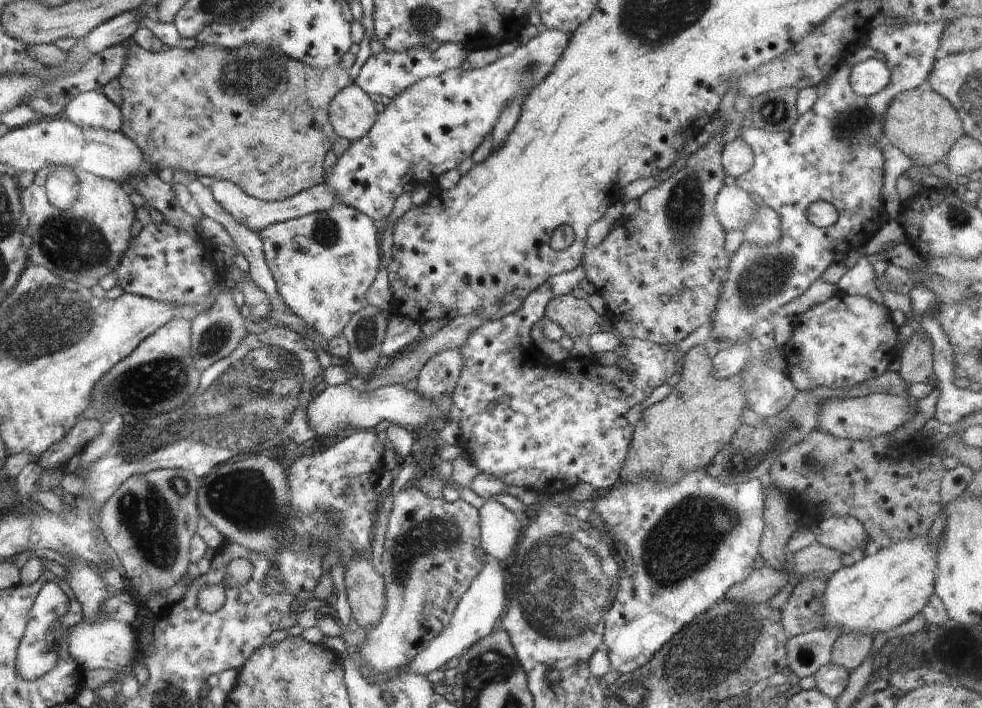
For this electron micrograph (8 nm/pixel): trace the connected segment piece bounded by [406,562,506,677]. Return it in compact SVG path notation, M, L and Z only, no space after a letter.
M486 564L483 566L474 582L470 584L468 592L462 594L458 606L454 610L452 622L445 630L425 649L422 650L411 662L406 670L410 673L427 677L435 670L444 668L445 663L452 662L460 657L460 654L469 648L475 641L480 641L483 637L493 632L496 620L504 612L506 606L506 596L504 596L504 576L502 570L496 564Z

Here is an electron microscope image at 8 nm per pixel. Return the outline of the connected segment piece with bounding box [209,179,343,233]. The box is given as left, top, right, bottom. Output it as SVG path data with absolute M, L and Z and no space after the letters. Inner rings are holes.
M216 179L209 190L216 204L226 210L226 213L230 214L237 222L243 223L250 231L255 231L256 233L272 224L298 219L310 214L322 213L329 209L340 207L343 204L338 192L334 191L334 188L327 181L312 186L308 190L284 201L259 200L245 194L236 184L223 179Z

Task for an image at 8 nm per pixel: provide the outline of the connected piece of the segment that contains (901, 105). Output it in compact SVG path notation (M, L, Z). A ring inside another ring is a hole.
M913 89L896 96L885 115L883 129L884 138L906 154L918 166L930 166L938 161L944 161L952 146L963 136L962 122L958 112L951 102L932 90Z

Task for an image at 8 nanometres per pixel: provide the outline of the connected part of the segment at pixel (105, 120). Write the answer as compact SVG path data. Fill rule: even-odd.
M101 91L79 93L64 110L64 117L84 127L121 131L123 115Z

